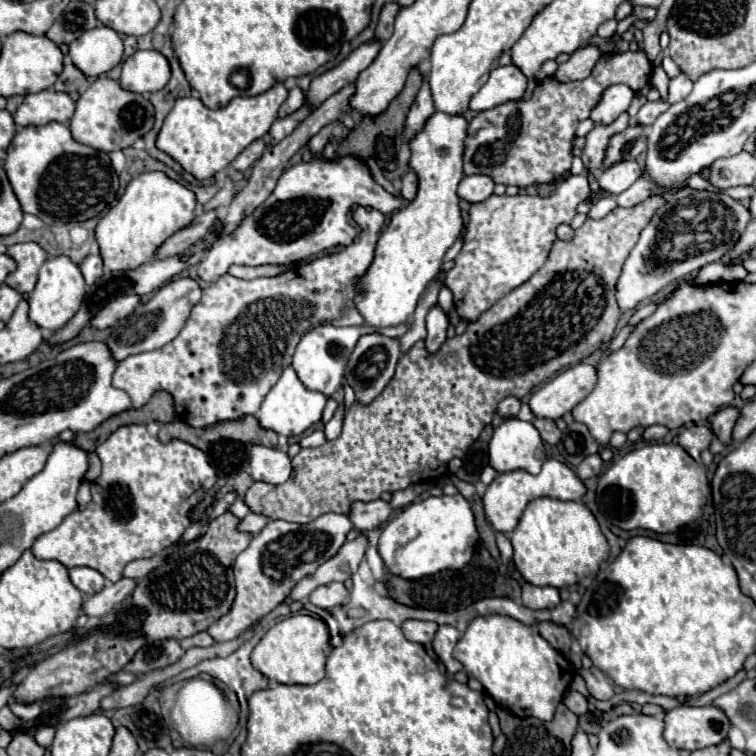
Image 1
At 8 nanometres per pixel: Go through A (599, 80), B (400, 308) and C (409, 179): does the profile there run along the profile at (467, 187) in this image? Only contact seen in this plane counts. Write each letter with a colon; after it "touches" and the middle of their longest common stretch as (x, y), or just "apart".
A: touches (482, 174)
B: touches (457, 187)
C: apart

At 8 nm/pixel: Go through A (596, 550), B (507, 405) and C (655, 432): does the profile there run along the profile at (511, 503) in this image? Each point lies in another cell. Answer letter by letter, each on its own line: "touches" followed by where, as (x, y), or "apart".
A: touches (539, 498)
B: apart
C: apart

